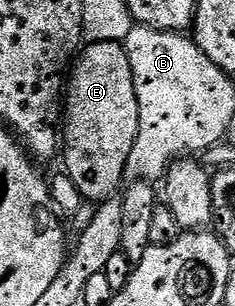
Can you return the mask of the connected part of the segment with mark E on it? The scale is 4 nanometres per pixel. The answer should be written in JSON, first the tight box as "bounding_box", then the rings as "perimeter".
{"bounding_box":[63,43,139,201],"perimeter":[[[88,43],[69,74],[63,110],[65,170],[86,201],[108,201],[124,181],[127,158],[139,128],[133,69],[122,43]]]}

